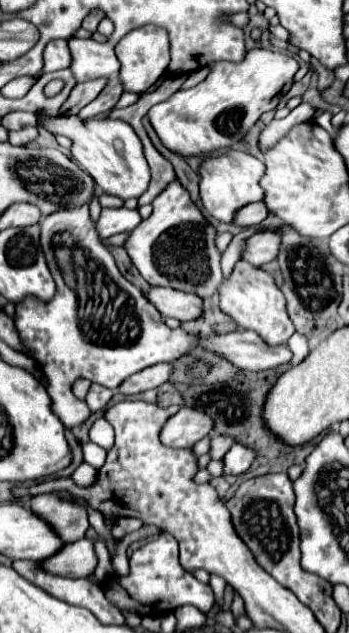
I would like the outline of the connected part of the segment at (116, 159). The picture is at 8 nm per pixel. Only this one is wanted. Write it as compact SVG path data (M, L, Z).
M58 116L48 120L46 128L52 134L68 136L74 142L72 144L74 158L94 178L94 182L104 194L128 200L128 198L140 198L140 194L144 194L144 190L148 188L150 168L136 132L126 122L108 118L80 120L78 116Z

